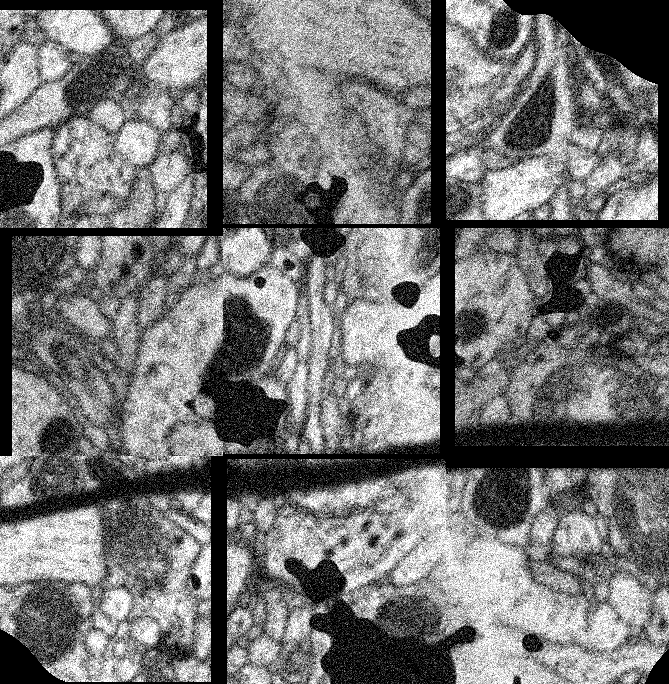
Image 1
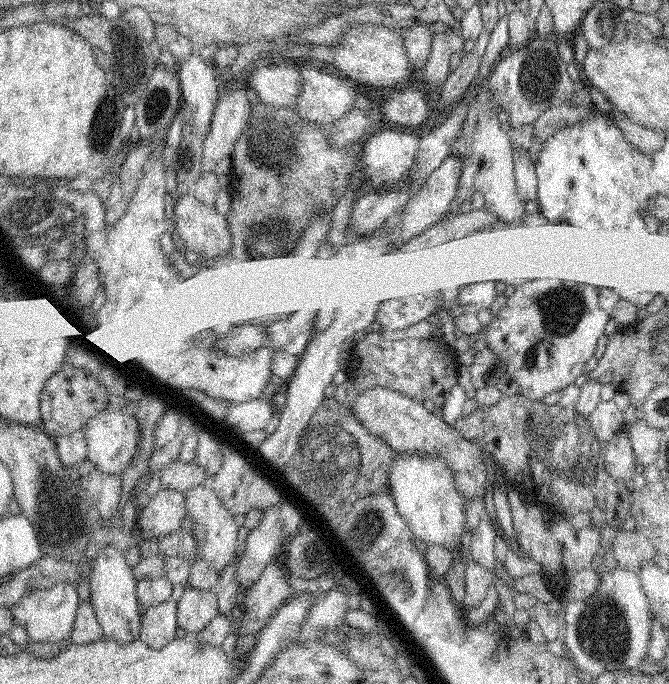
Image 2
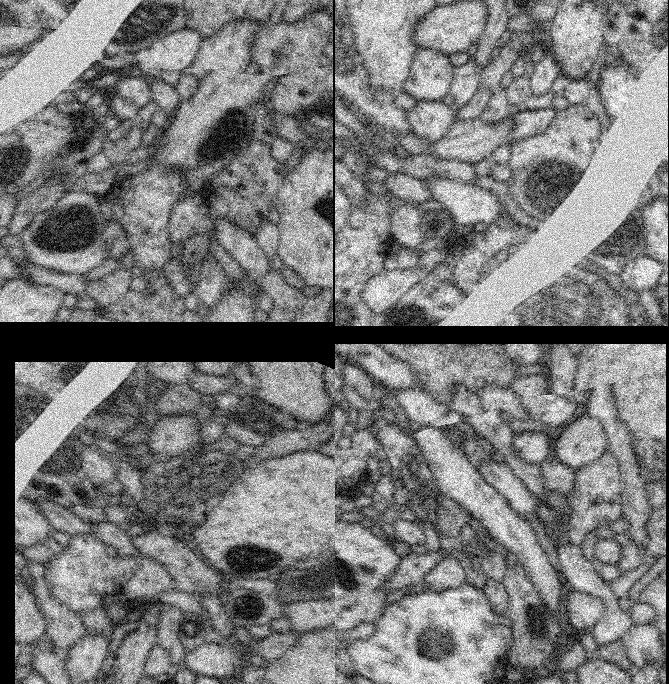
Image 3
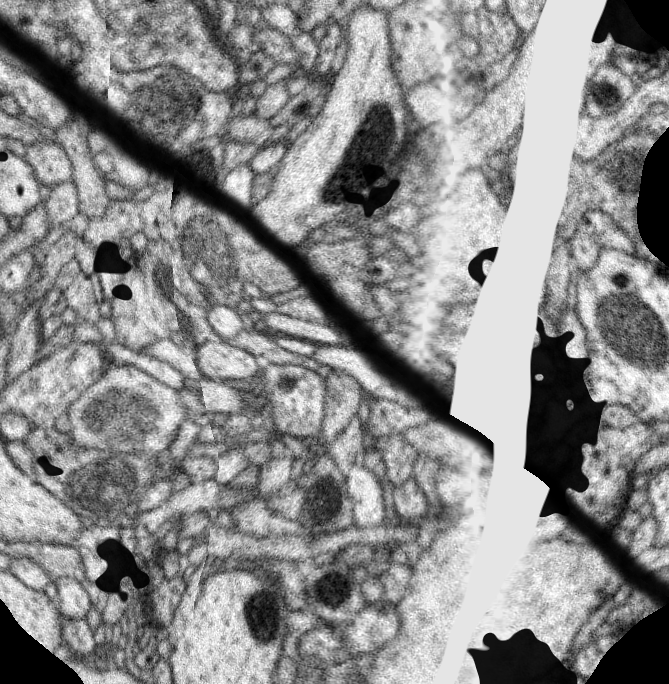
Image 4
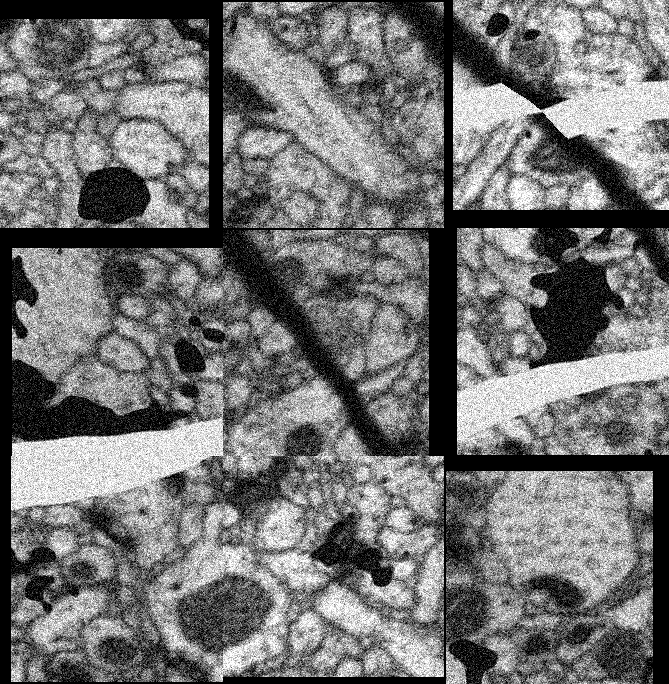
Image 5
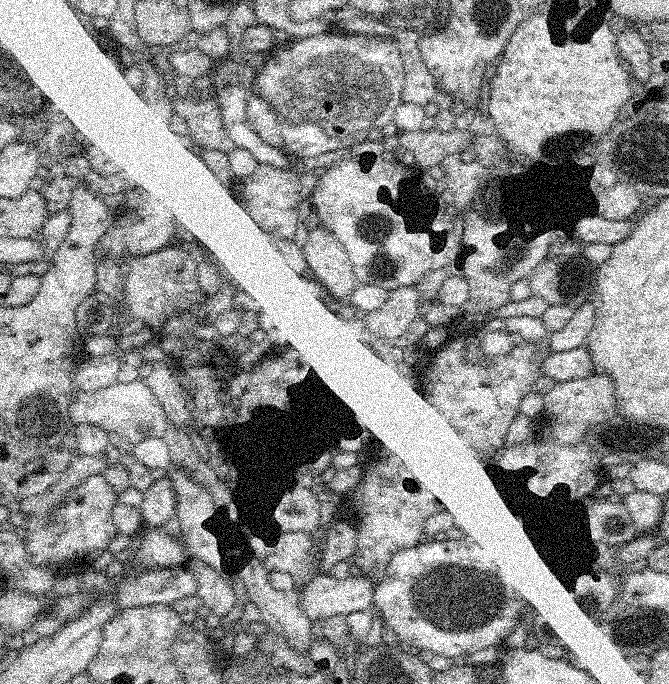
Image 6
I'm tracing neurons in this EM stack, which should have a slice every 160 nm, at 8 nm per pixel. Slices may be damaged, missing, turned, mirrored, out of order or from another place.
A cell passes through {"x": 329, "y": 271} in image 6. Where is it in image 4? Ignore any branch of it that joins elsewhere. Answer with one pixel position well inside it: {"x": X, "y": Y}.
{"x": 221, "y": 360}

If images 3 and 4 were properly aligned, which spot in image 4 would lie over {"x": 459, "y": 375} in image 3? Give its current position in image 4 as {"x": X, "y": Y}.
{"x": 401, "y": 423}

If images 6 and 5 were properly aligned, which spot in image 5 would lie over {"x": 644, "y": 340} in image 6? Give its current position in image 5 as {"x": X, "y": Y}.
{"x": 52, "y": 330}

